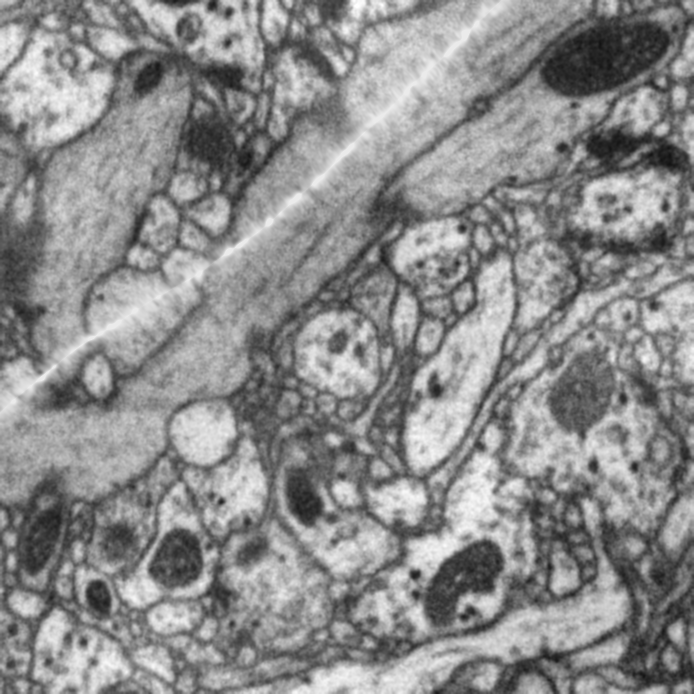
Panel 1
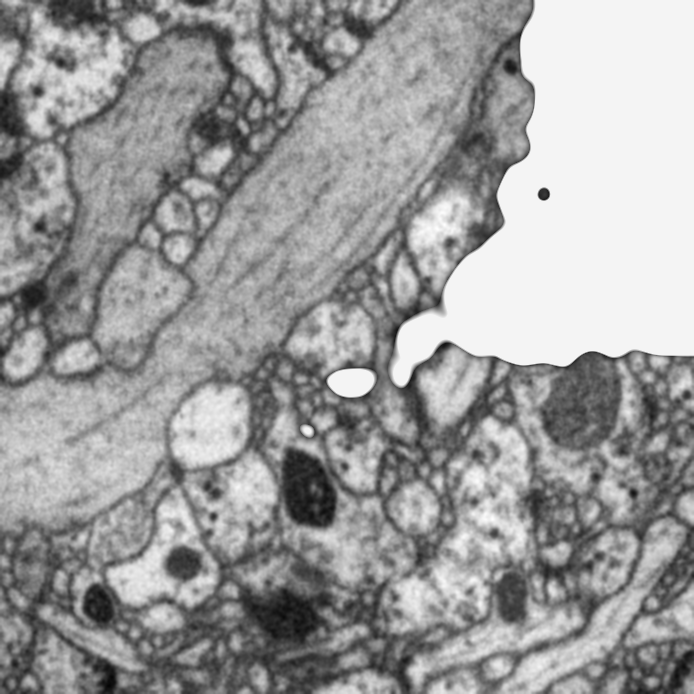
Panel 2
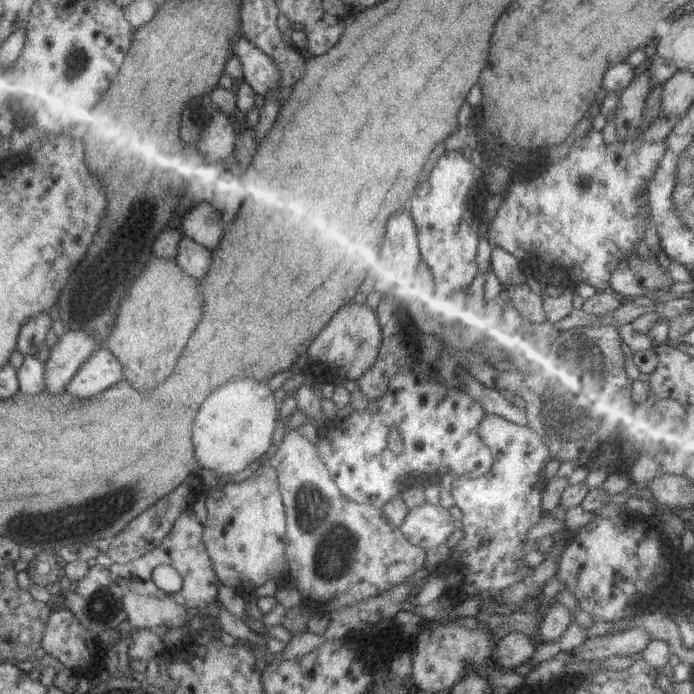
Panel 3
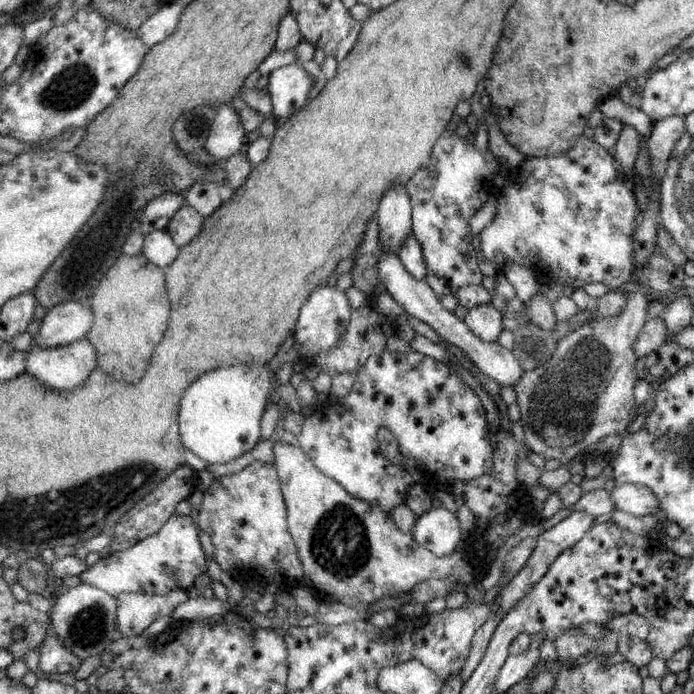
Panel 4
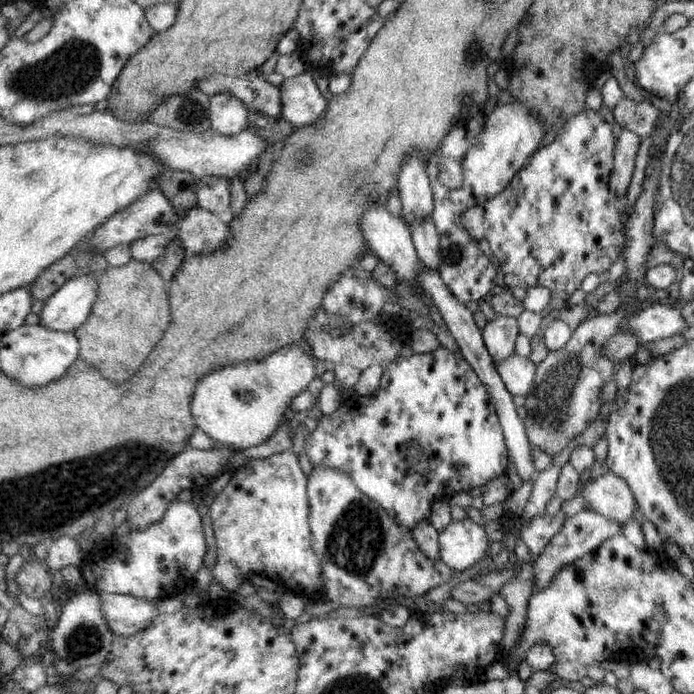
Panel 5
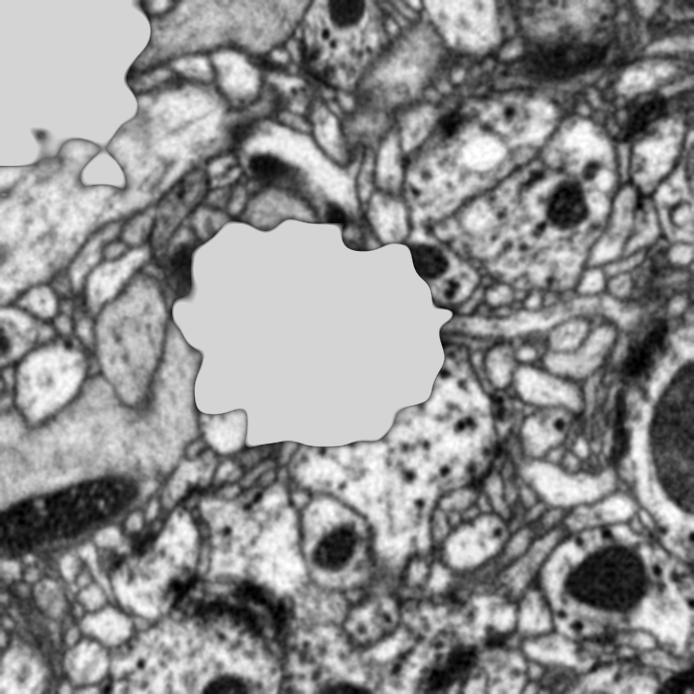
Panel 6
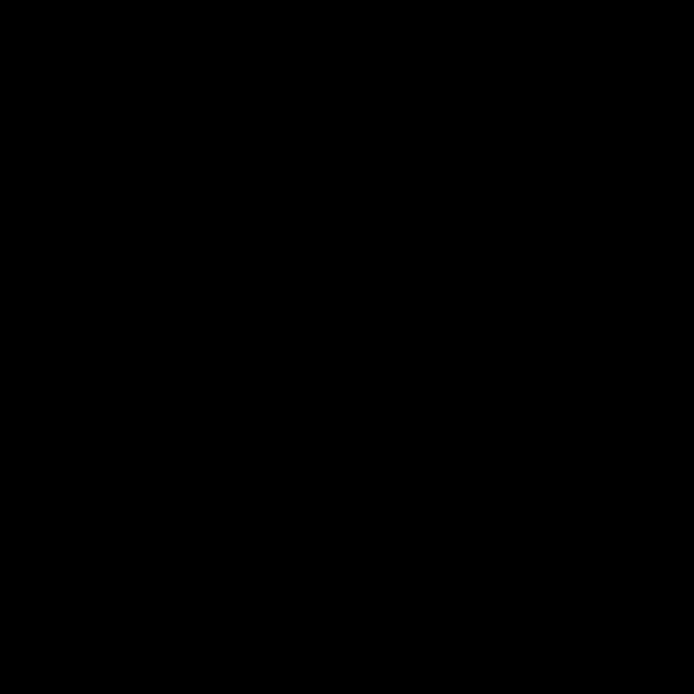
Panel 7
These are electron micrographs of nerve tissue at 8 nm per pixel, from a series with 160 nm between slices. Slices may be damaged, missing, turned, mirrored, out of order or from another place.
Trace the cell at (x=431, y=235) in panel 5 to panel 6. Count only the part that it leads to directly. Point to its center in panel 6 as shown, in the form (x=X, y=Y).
(x=388, y=219)

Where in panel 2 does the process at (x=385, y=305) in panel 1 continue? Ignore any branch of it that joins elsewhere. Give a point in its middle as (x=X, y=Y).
(x=387, y=395)

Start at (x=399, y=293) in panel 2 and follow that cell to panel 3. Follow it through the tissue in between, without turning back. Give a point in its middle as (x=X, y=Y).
(x=400, y=248)

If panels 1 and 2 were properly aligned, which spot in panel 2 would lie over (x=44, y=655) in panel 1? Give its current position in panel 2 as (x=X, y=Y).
(x=40, y=659)

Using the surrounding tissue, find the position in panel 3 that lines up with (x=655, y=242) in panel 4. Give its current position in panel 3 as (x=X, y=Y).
(x=639, y=245)

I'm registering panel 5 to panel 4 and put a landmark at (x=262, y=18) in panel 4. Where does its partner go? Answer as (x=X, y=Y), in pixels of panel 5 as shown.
(x=261, y=23)

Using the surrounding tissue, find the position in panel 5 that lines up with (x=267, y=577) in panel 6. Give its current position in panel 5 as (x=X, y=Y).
(x=288, y=564)

